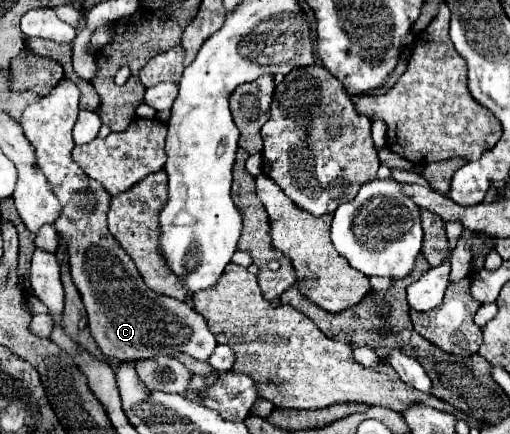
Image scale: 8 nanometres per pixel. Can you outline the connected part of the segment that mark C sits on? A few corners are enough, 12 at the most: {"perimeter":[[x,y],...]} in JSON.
{"perimeter":[[80,91],[24,109],[102,353],[132,363],[216,347],[190,303],[154,293],[72,159]]}

